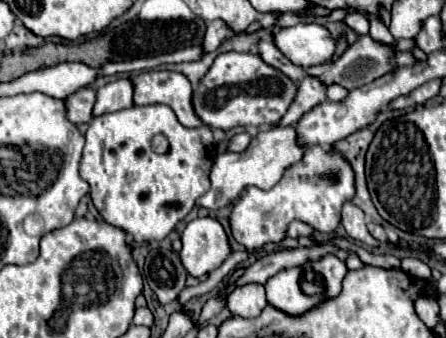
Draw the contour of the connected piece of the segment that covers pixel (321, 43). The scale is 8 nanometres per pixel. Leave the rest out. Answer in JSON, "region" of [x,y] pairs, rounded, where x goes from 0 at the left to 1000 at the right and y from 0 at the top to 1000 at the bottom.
{"region":[[[670,68],[617,86],[612,127],[666,198],[724,192],[751,151],[751,121],[715,68]]]}

